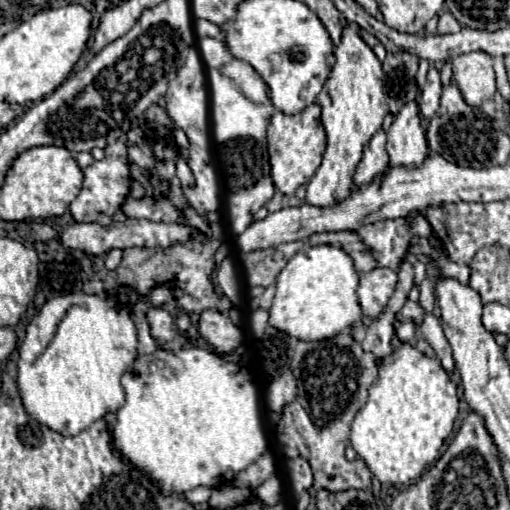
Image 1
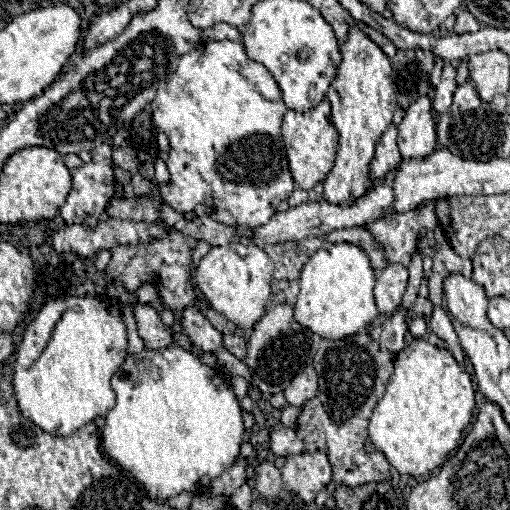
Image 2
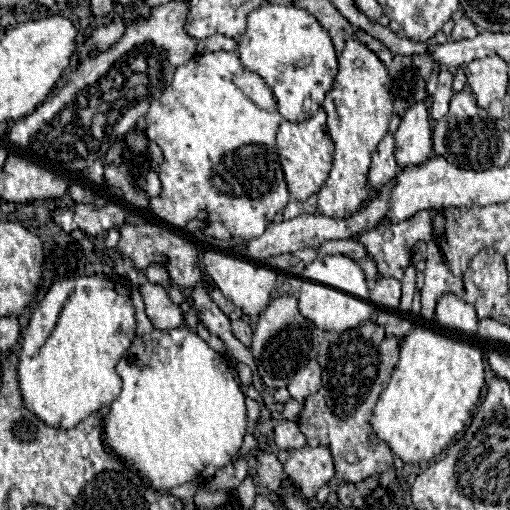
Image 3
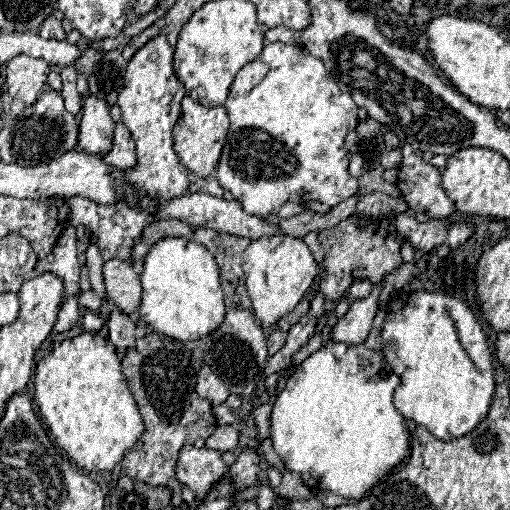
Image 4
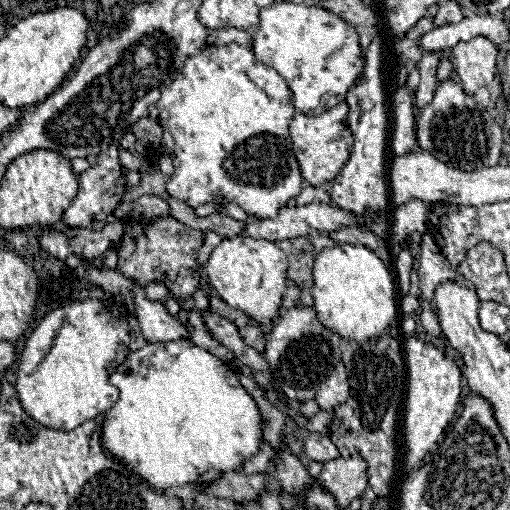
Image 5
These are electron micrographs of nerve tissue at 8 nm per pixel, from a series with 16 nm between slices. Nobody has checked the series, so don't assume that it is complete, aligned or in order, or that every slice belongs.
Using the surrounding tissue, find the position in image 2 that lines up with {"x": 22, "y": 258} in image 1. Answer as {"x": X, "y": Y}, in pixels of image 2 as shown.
{"x": 18, "y": 263}

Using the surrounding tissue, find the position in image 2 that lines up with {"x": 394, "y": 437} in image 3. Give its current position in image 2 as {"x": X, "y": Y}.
{"x": 390, "y": 447}

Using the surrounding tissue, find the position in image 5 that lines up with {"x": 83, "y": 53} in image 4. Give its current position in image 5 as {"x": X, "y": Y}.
{"x": 413, "y": 43}

